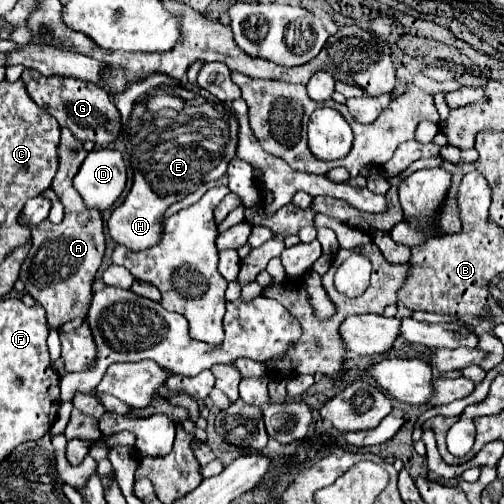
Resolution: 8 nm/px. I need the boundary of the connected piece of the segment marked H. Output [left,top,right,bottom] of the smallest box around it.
[109,168,179,252]

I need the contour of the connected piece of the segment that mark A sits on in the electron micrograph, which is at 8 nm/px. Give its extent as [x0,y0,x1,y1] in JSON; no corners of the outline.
[21,128,105,330]

